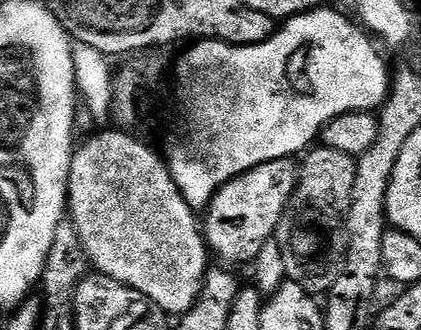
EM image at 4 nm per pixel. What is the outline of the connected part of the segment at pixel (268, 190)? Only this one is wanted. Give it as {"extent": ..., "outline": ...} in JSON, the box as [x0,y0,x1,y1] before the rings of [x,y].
{"extent":[201,158,300,267],"outline":[[[292,158],[273,159],[245,171],[215,192],[205,210],[207,218],[202,218],[201,228],[208,250],[223,260],[220,262],[231,267],[250,266],[255,262],[257,251],[274,238],[279,228],[281,215],[299,181],[299,170],[300,166]]]}

